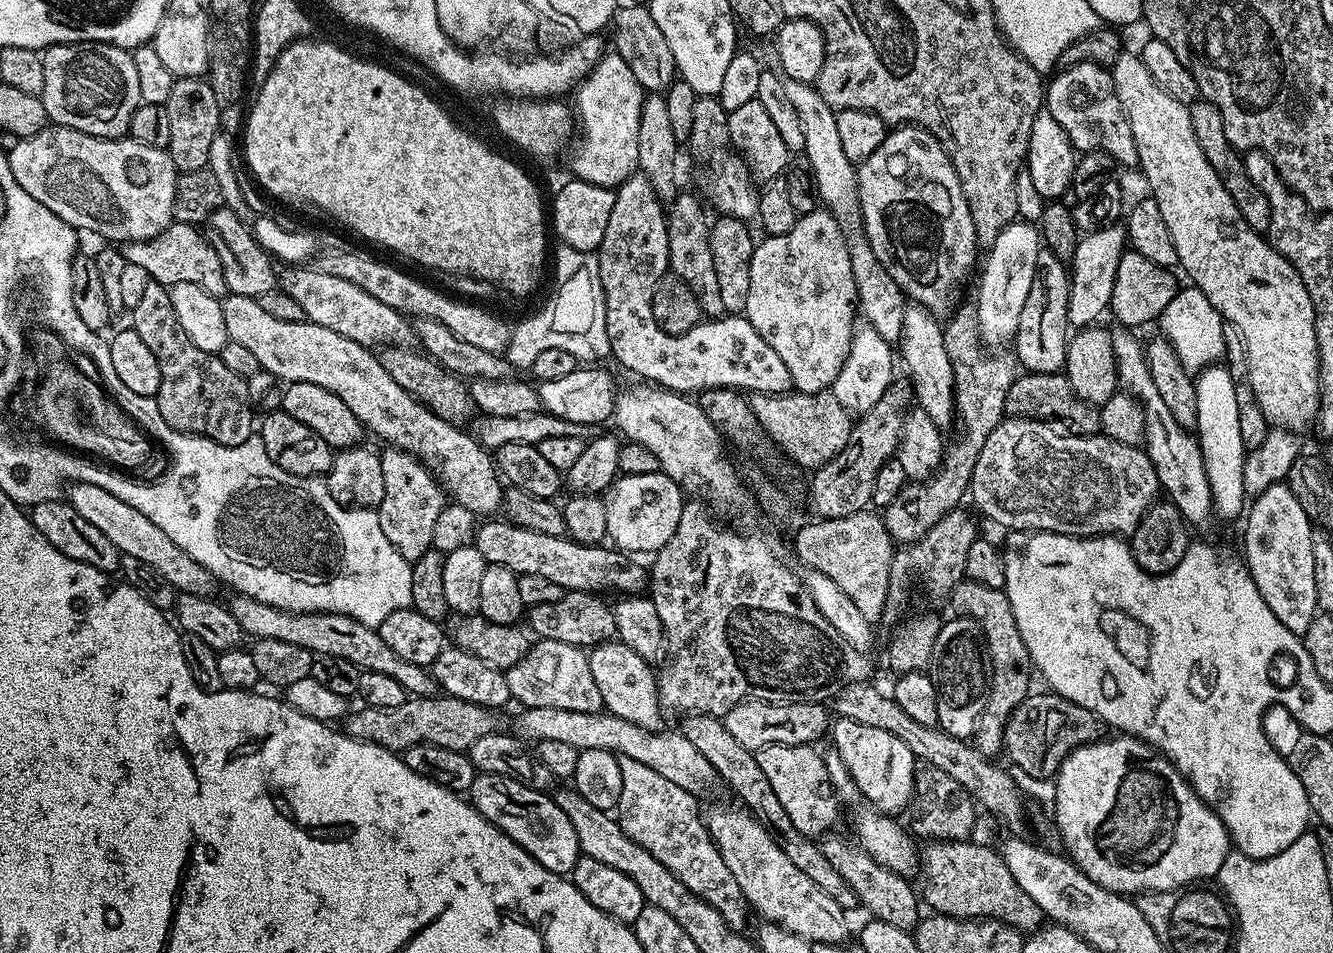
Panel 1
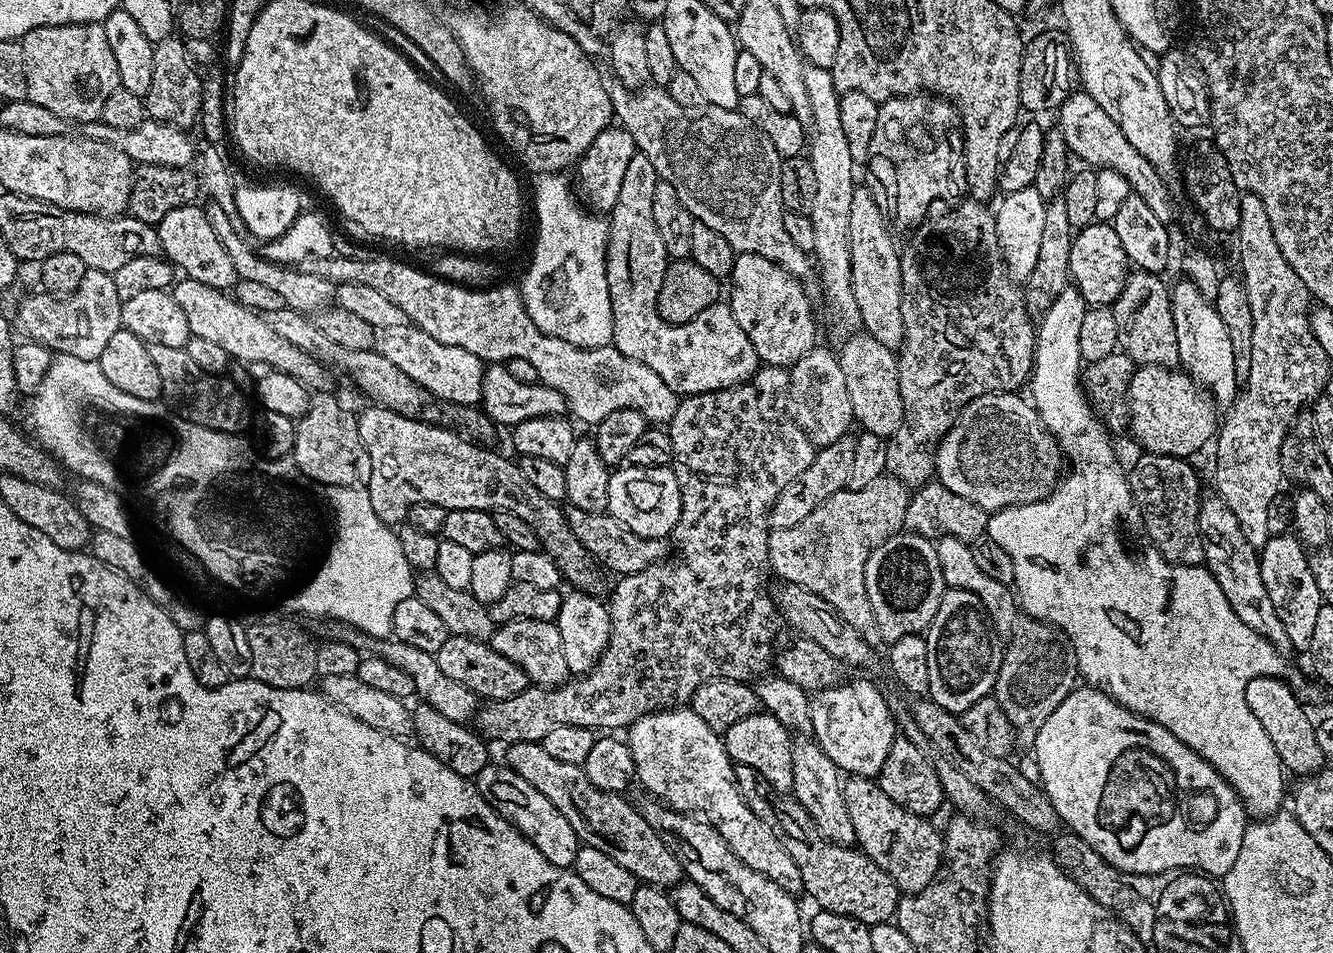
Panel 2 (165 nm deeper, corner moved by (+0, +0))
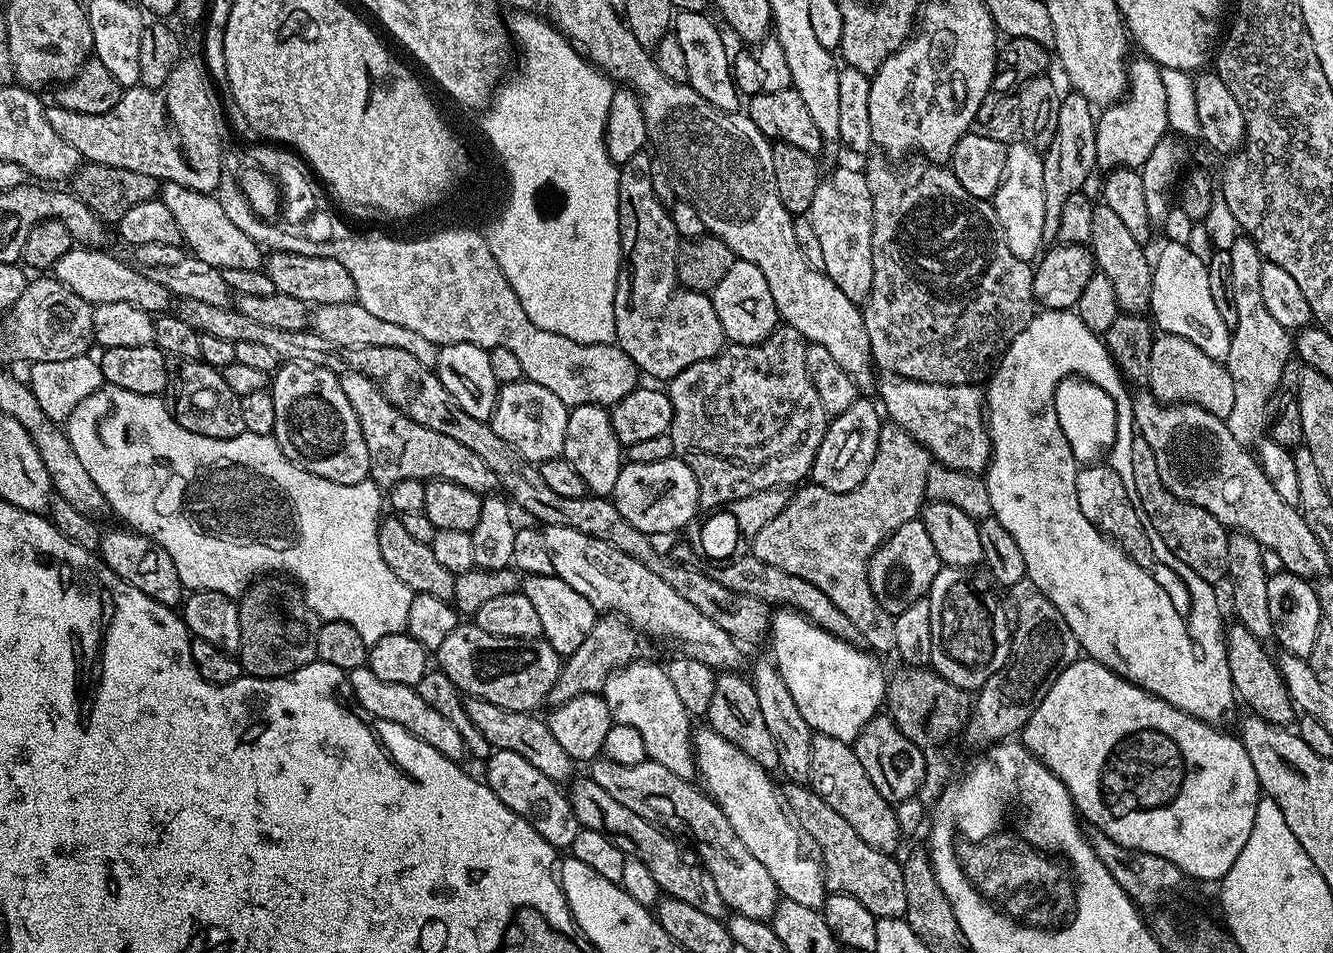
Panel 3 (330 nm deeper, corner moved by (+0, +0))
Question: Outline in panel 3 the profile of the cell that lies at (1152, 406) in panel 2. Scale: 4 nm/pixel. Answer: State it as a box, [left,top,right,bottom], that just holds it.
[1146,334,1234,421]

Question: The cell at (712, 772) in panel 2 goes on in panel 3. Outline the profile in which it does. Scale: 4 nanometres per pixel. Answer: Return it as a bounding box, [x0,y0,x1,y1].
[604,658,697,780]

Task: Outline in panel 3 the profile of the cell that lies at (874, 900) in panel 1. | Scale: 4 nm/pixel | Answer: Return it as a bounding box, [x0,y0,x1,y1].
[750,658,814,782]

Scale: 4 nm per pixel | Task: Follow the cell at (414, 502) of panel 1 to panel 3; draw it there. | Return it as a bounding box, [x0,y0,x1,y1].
[340,372,497,494]

